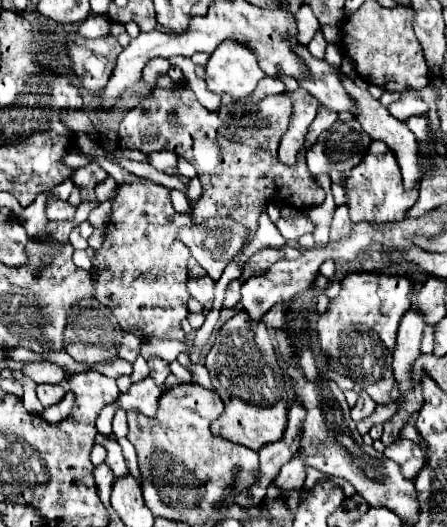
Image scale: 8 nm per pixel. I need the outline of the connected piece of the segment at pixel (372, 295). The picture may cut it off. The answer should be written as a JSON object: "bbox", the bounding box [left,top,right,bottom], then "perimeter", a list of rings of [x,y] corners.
{"bbox":[318,272,412,362],"perimeter":[[[362,272],[362,274],[348,274],[342,280],[342,290],[338,298],[330,300],[328,310],[318,318],[318,336],[322,350],[326,356],[330,356],[332,362],[338,362],[340,358],[340,338],[342,328],[350,324],[366,324],[378,332],[384,346],[388,350],[396,344],[396,328],[400,324],[400,318],[404,312],[408,312],[408,292],[412,290],[412,280],[408,276],[392,276],[392,274],[380,274],[380,272]]]}

